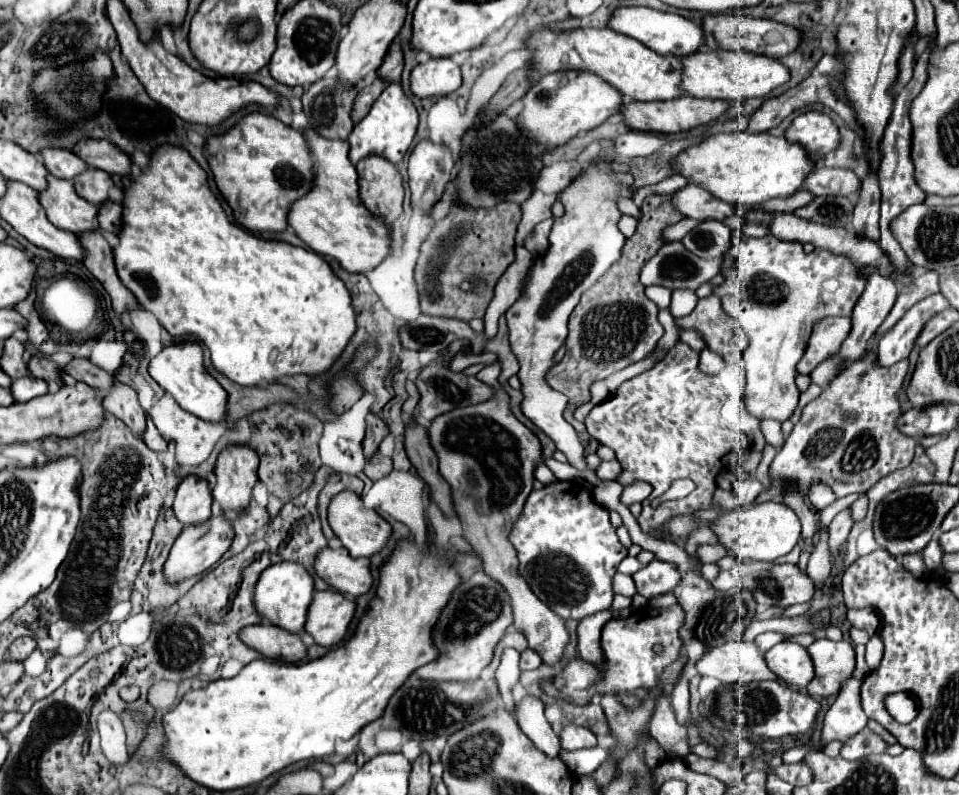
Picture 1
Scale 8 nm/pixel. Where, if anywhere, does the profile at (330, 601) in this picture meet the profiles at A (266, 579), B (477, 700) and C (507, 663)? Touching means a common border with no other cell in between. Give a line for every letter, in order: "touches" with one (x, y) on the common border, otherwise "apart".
A: touches (307, 610)
B: apart
C: apart

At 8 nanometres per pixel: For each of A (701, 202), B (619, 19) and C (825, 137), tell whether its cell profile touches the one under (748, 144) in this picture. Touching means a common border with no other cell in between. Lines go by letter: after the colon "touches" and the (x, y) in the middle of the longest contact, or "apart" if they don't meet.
A: touches (715, 194)
B: apart
C: touches (802, 146)

